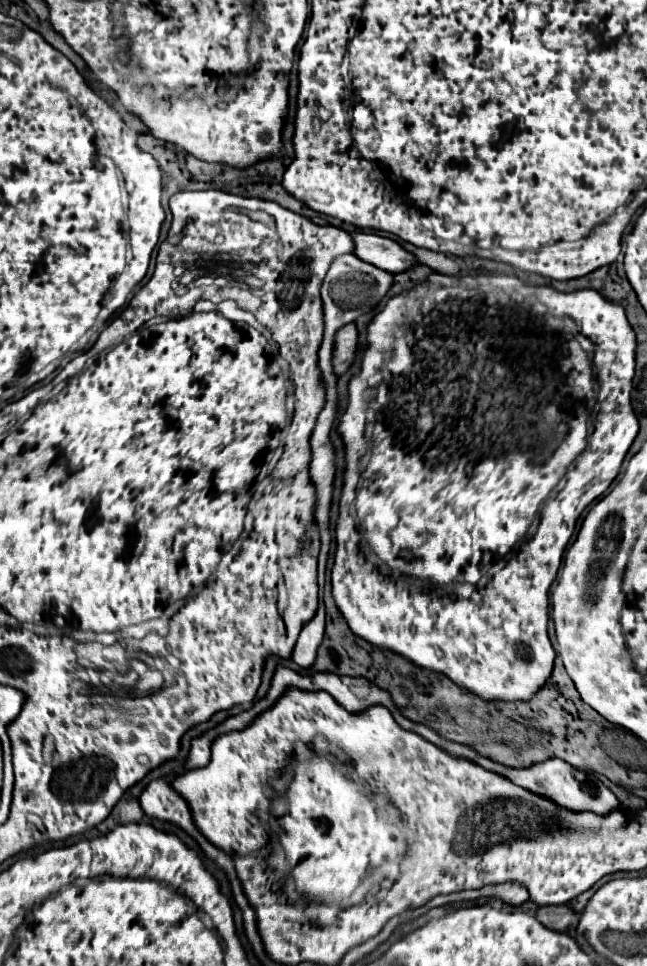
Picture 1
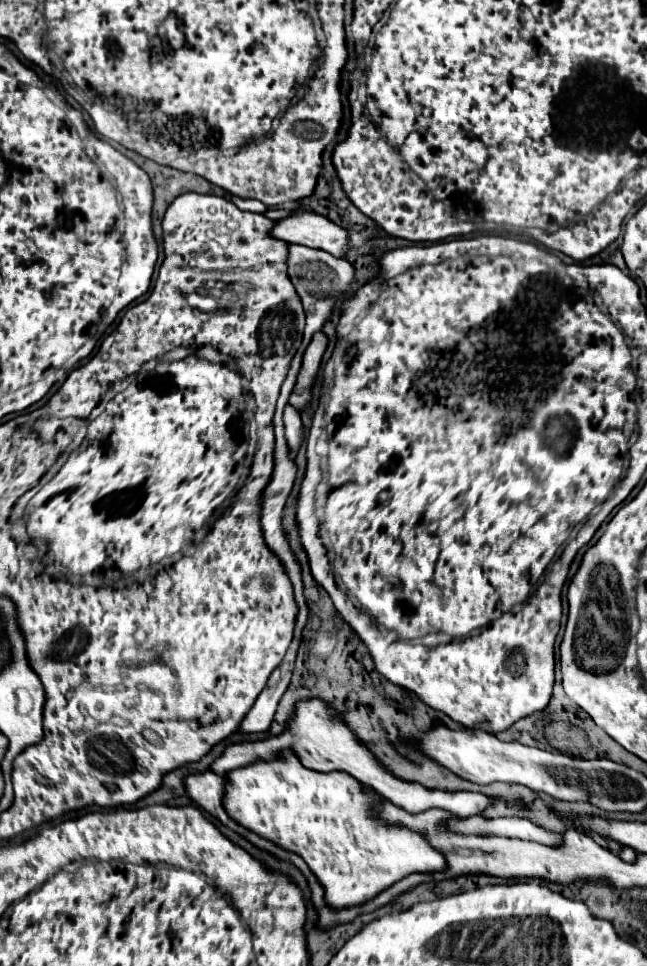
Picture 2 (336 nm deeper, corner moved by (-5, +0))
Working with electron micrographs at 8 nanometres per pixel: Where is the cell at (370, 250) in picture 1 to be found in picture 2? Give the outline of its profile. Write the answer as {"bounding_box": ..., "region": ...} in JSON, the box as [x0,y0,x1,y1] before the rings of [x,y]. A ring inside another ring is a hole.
{"bounding_box":[271,210,349,258],"region":[[[295,210],[291,216],[277,220],[271,230],[271,236],[285,240],[289,244],[319,248],[339,258],[349,248],[349,238],[345,228],[339,228],[321,214],[305,210]]]}

